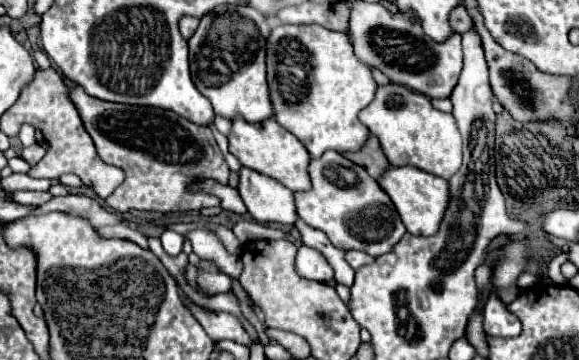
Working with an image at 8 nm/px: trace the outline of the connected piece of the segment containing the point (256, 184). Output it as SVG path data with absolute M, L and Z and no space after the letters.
M240 169L238 193L248 209L248 213L258 223L278 221L284 225L292 225L296 219L294 193L286 189L280 181L266 177L254 169Z

